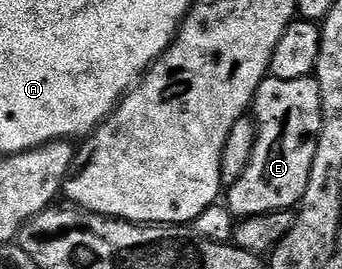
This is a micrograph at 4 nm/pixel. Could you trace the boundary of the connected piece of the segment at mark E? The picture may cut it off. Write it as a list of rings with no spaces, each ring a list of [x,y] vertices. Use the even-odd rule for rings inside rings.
[[[315,76],[302,79],[265,77],[256,92],[254,120],[256,142],[254,155],[250,155],[250,167],[246,167],[238,183],[226,189],[226,206],[236,219],[277,213],[283,209],[295,210],[299,206],[306,183],[310,183],[310,167],[322,131],[322,95]]]

